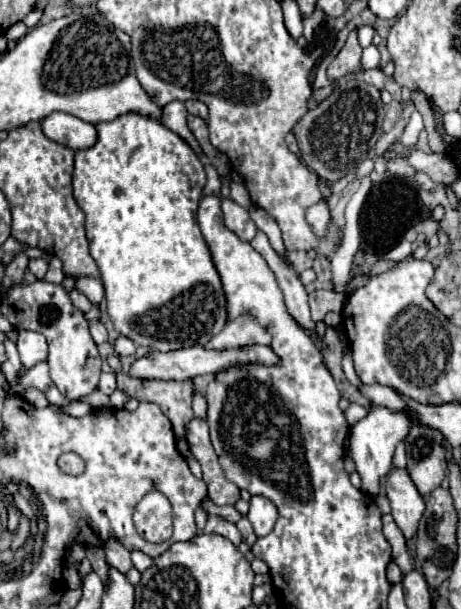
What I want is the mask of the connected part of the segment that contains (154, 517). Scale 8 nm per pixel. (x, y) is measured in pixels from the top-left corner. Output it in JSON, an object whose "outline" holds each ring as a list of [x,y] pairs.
{"outline":[[[149,491],[133,515],[137,533],[149,543],[163,543],[171,537],[171,513],[167,513],[167,497],[159,491]]]}

